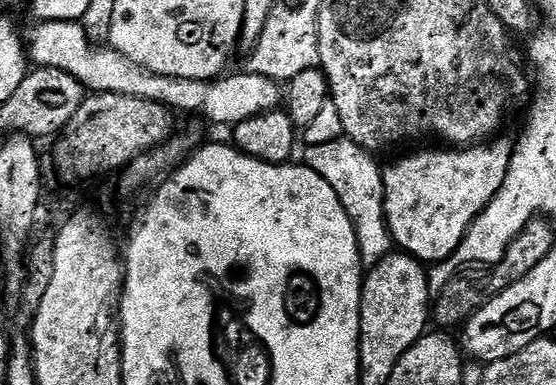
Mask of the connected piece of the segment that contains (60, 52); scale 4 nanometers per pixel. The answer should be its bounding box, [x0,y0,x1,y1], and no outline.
[26,21,282,127]

